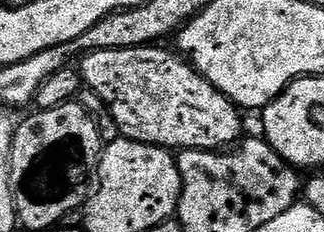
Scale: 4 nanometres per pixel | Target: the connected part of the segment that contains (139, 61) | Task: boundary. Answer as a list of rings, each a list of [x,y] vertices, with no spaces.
[[[154,44],[126,50],[93,50],[80,59],[81,81],[101,98],[102,107],[107,108],[118,131],[133,142],[164,146],[173,152],[216,150],[236,143],[242,137],[242,111],[180,53],[161,48]]]

